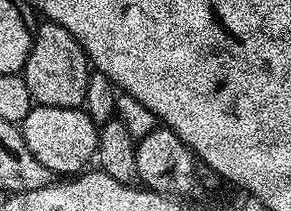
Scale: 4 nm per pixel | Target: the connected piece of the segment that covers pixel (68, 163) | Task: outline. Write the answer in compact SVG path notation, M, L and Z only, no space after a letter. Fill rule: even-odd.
M33 106L32 112L24 118L23 123L19 124L19 129L26 141L26 149L30 149L32 156L42 161L42 165L46 165L46 169L50 169L53 176L75 177L91 164L88 162L96 159L96 146L100 136L98 124L87 114L84 107L62 109L61 107Z

